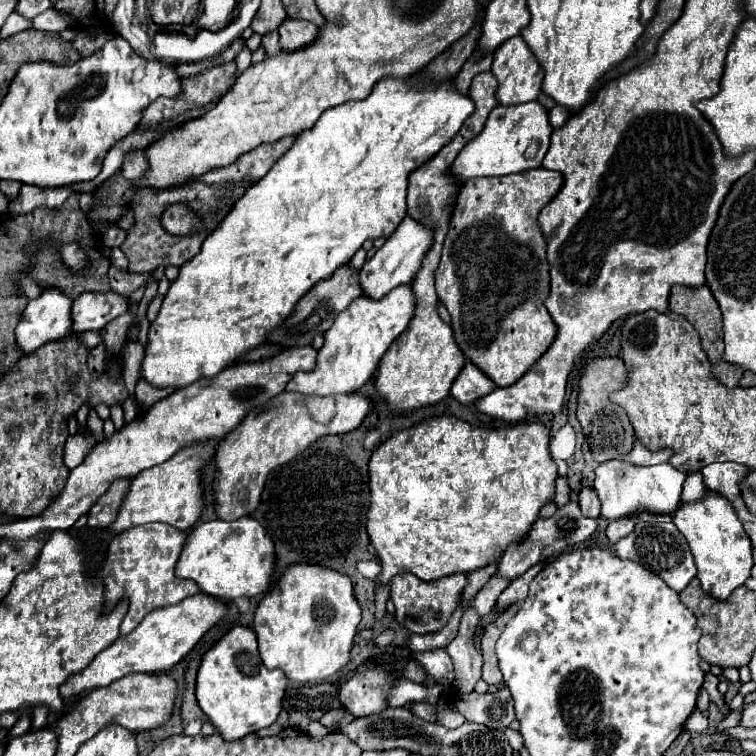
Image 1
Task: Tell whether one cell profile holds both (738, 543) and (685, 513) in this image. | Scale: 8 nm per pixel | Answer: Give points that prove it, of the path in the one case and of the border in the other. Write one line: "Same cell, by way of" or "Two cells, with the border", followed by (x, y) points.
Same cell, by way of (738, 544), (725, 550)

